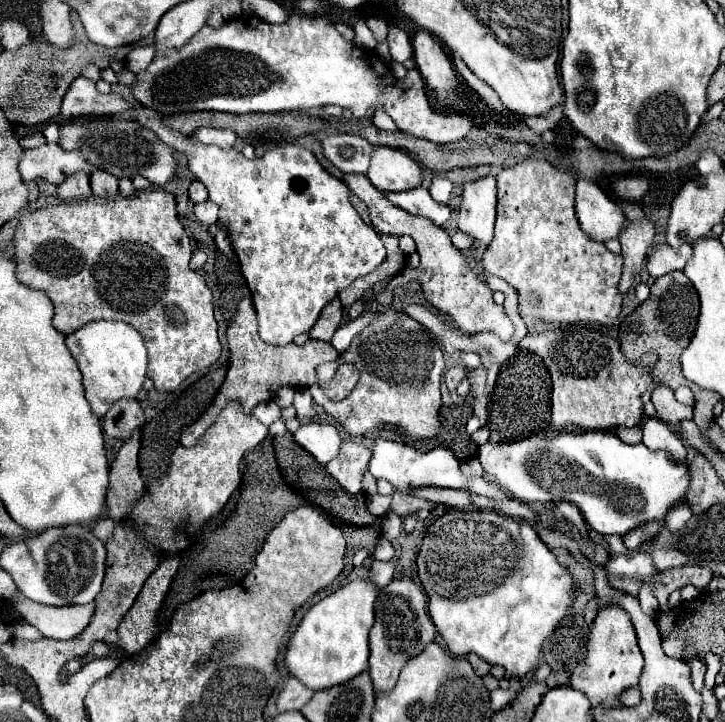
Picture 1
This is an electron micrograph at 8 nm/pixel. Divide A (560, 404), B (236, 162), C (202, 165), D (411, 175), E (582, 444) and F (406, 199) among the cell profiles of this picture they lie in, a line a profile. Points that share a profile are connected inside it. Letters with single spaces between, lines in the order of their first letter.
A
B C
D
E
F

